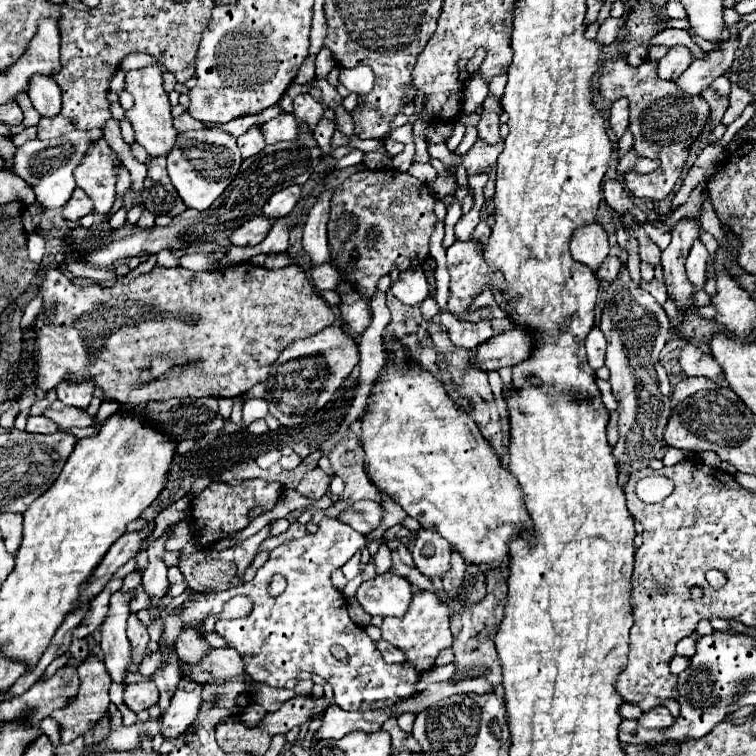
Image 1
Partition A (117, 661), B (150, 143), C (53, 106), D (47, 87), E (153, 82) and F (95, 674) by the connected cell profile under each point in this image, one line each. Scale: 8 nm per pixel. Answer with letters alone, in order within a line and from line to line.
A
B E
C D
F

